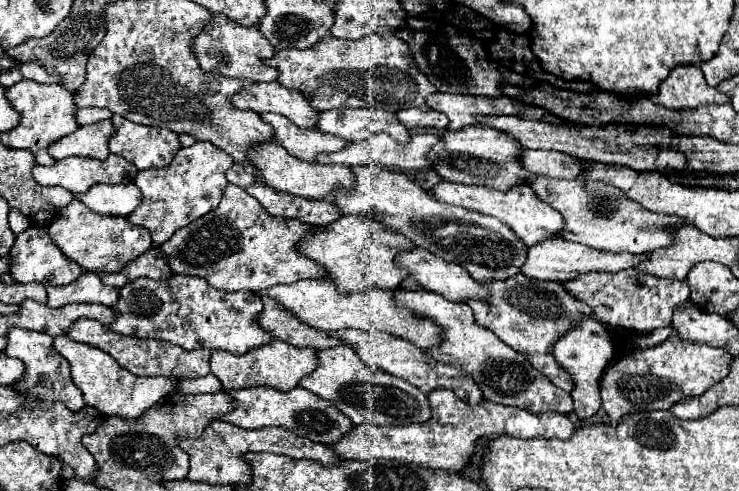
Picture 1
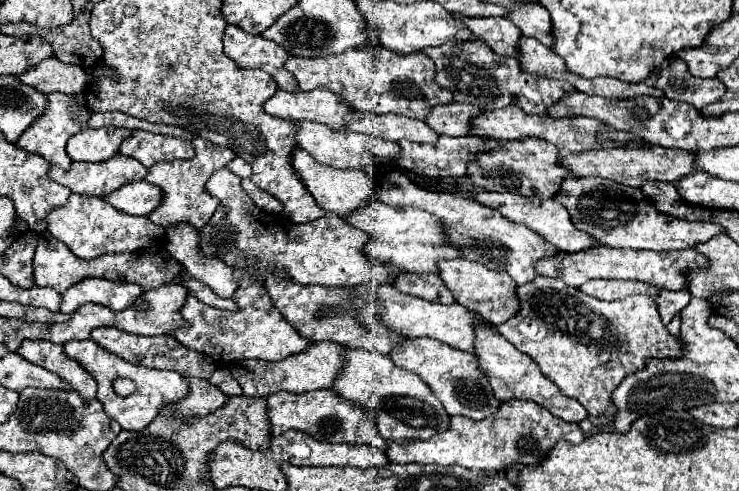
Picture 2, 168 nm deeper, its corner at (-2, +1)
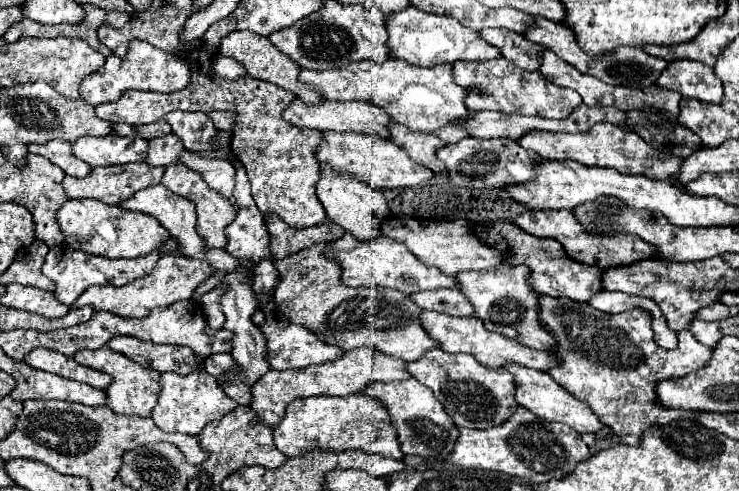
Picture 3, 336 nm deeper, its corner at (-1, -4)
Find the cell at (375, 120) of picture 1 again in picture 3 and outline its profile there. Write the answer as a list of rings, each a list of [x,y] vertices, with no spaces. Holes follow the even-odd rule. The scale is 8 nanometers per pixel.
[[[390,123],[390,141],[402,147],[416,163],[430,167],[434,173],[446,173],[446,167],[436,159],[436,149],[442,147],[442,139],[438,139],[438,135],[410,131],[400,123]]]

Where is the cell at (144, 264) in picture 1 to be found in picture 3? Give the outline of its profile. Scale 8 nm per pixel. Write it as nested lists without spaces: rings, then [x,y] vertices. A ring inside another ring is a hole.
[[[60,245],[60,247],[52,247],[46,255],[46,261],[42,265],[42,273],[54,281],[56,289],[54,295],[60,303],[64,305],[72,305],[80,293],[90,287],[90,285],[126,285],[132,283],[138,277],[150,275],[150,271],[154,269],[158,257],[160,257],[162,249],[146,255],[146,257],[136,257],[136,259],[108,259],[108,257],[94,257],[94,255],[86,255],[82,251],[76,251],[68,245]]]

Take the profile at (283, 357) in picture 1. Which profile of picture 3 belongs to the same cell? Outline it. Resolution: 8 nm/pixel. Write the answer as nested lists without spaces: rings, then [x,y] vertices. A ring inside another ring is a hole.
[[[350,349],[344,351],[336,361],[324,363],[324,365],[314,365],[298,371],[276,371],[270,369],[258,383],[252,387],[252,403],[250,407],[258,413],[258,417],[268,425],[276,427],[278,421],[284,417],[284,409],[290,401],[298,397],[312,397],[312,395],[354,395],[366,387],[366,383],[372,381],[400,381],[408,379],[406,363],[400,359],[394,359],[390,355],[380,353],[378,349]]]

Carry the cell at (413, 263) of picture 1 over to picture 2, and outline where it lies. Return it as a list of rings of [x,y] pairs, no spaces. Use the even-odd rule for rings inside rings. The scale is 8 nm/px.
[[[451,260],[441,262],[439,272],[447,288],[455,294],[457,302],[467,306],[469,310],[481,314],[487,322],[499,326],[513,318],[519,312],[519,298],[517,298],[517,284],[511,280],[511,276],[503,270],[489,270],[487,266],[471,260]]]

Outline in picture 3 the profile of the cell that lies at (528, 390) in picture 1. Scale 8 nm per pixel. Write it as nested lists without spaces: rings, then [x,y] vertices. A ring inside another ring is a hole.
[[[506,363],[506,369],[514,375],[514,385],[516,385],[516,403],[530,409],[534,415],[546,419],[546,421],[558,421],[564,423],[572,429],[576,429],[578,433],[596,433],[602,423],[598,421],[598,417],[590,411],[590,407],[586,403],[580,403],[578,399],[574,399],[568,391],[564,391],[554,379],[550,379],[550,375],[546,375],[544,371],[536,371],[536,369],[528,369],[528,367],[518,367],[514,363]]]

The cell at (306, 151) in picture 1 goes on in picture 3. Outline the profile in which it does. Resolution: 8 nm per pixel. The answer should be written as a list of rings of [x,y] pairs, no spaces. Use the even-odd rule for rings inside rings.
[[[322,133],[322,143],[316,147],[316,159],[324,165],[334,167],[342,173],[352,173],[358,179],[366,181],[372,189],[398,189],[398,187],[414,187],[422,181],[428,181],[434,173],[420,163],[414,163],[406,151],[396,147],[390,139],[382,139],[366,133]]]

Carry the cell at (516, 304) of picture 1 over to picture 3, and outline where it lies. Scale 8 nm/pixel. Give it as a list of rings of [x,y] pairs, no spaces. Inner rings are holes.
[[[540,295],[540,319],[544,327],[556,337],[556,345],[550,349],[550,353],[558,359],[558,365],[552,367],[548,373],[550,377],[564,387],[570,395],[580,399],[582,403],[588,403],[588,407],[598,415],[598,419],[608,425],[616,435],[622,435],[622,441],[628,445],[636,445],[640,441],[640,435],[650,425],[670,423],[678,419],[692,419],[692,411],[668,411],[662,409],[656,401],[656,381],[660,379],[678,379],[682,375],[688,375],[700,367],[706,365],[706,361],[712,355],[710,347],[704,347],[694,339],[694,335],[686,329],[678,333],[678,347],[676,349],[664,349],[654,343],[654,331],[652,331],[652,315],[646,309],[634,307],[630,311],[610,315],[604,311],[598,311],[590,307],[588,303],[574,303],[566,297],[550,297]]]

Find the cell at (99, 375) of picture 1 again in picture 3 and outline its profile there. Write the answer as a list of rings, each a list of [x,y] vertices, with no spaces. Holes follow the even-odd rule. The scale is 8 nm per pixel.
[[[108,347],[96,349],[96,351],[88,351],[82,349],[74,355],[74,361],[78,361],[80,365],[98,369],[102,373],[112,375],[112,383],[110,387],[104,391],[106,393],[106,407],[112,409],[118,415],[142,415],[142,417],[150,417],[152,409],[156,407],[156,401],[162,393],[162,385],[160,385],[160,373],[154,369],[144,369],[138,363],[134,363],[132,359],[128,359],[122,353],[114,353]]]

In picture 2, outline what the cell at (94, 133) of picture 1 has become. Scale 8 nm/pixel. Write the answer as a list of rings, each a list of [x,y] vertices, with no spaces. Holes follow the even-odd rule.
[[[83,128],[67,142],[67,154],[75,162],[103,162],[119,152],[119,146],[133,132],[127,128]]]

